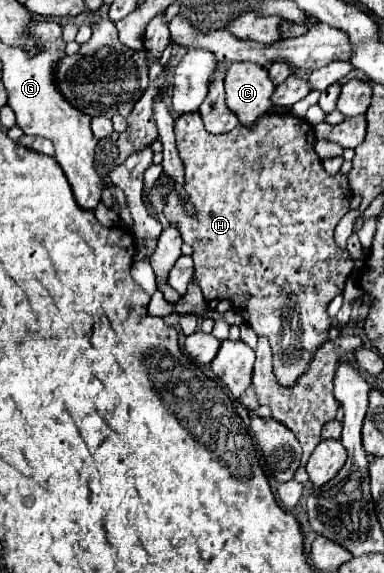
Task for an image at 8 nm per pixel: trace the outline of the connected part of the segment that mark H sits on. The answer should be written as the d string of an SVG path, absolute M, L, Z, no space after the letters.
M191 113L191 115L181 115L177 121L175 121L175 137L177 137L177 149L179 149L179 155L185 163L185 191L189 193L189 203L195 207L195 215L189 215L185 213L183 205L181 205L181 199L173 187L173 181L165 175L161 175L171 193L169 193L169 199L167 199L167 205L163 209L165 217L171 221L171 223L177 223L179 229L181 229L181 235L183 235L183 241L187 245L193 247L193 261L195 261L195 277L197 277L197 283L201 285L203 289L203 295L211 301L211 299L229 299L235 307L235 311L245 319L245 323L257 333L257 335L265 335L271 343L271 351L273 351L273 375L277 377L277 383L279 385L295 385L297 383L297 377L301 377L301 373L305 373L309 361L313 359L313 353L317 353L317 349L329 341L329 329L331 329L331 319L327 315L327 305L331 303L333 297L341 295L343 293L343 287L345 287L345 281L349 279L355 263L353 263L353 257L349 255L347 249L341 249L337 247L335 239L333 239L333 231L339 223L339 219L351 211L349 203L351 203L351 189L349 189L349 181L347 181L347 175L343 173L337 173L337 175L329 175L323 165L321 165L321 159L317 157L313 145L315 145L315 131L313 127L307 123L307 119L299 119L291 113L285 113L285 115L279 115L279 113L267 113L263 115L255 127L243 127L243 125L237 125L231 133L225 133L225 135L211 135L205 131L203 127L203 121L201 121L201 115L199 113Z

